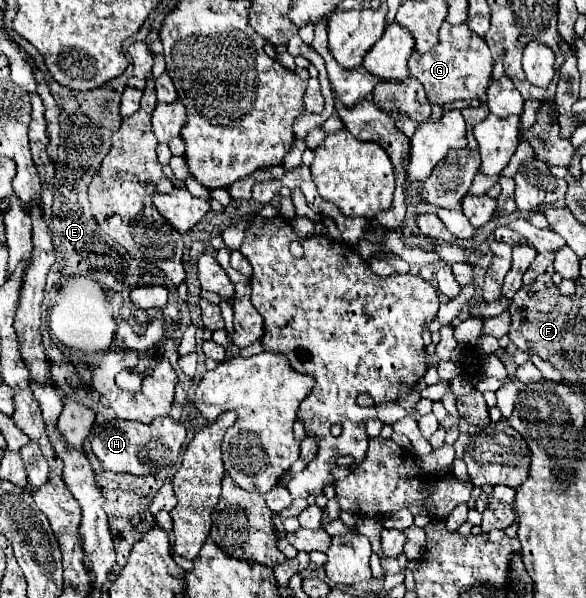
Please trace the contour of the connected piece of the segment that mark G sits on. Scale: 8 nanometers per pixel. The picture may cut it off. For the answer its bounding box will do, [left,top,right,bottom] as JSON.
[409,24,493,104]

